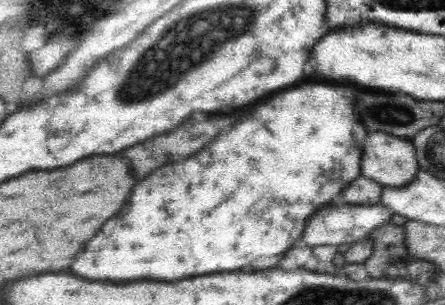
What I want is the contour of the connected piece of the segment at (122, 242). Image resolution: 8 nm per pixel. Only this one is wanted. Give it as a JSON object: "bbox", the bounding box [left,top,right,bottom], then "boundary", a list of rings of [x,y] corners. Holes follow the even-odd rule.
{"bbox":[70,83,368,283],"boundary":[[[314,83],[276,95],[266,105],[238,117],[209,147],[140,181],[126,207],[102,225],[84,245],[84,253],[76,255],[70,271],[82,279],[106,283],[172,283],[208,273],[244,270],[257,257],[280,255],[301,237],[310,214],[322,205],[339,201],[341,189],[360,175],[362,143],[368,131],[352,115],[354,95],[354,87]],[[158,177],[168,187],[158,187]]]}

